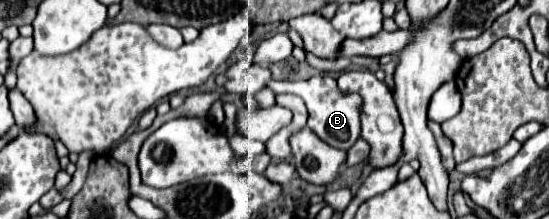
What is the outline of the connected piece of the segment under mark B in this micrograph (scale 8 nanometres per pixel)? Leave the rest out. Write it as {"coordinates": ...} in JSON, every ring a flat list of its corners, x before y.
{"coordinates":[[314,76,314,78,302,80,302,82,272,80,268,84,268,88,272,88,276,94,290,92,290,94,300,96,308,106,308,126,316,132,318,138,322,138,332,148,350,150,354,146,354,142,360,138,362,98,358,98,358,94,344,94,342,90,338,90,336,78,332,78,332,76]]}

